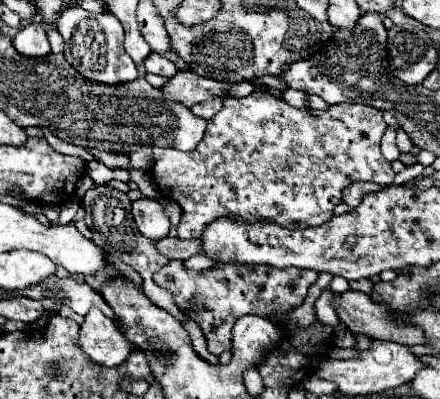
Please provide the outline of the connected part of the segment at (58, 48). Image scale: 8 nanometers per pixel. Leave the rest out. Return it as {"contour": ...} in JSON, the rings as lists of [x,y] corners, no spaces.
{"contour":[[[53,29],[47,33],[47,36],[51,47],[51,52],[54,54],[63,53],[66,45],[60,33],[56,29]]]}

